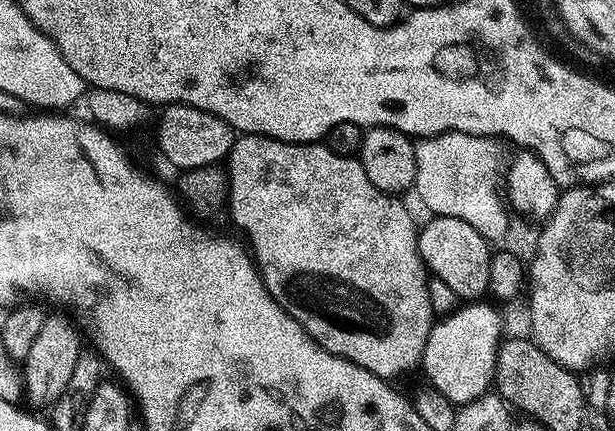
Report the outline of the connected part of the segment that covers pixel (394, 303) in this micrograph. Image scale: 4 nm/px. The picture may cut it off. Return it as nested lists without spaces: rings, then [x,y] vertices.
[[[241,134],[233,142],[232,149],[228,153],[226,174],[228,176],[227,214],[232,214],[233,225],[248,238],[247,246],[250,248],[250,254],[260,276],[264,278],[266,289],[274,297],[277,305],[290,317],[294,317],[294,321],[302,325],[302,329],[318,346],[332,355],[342,357],[374,373],[380,379],[389,381],[395,380],[395,375],[410,370],[415,363],[417,366],[423,360],[434,316],[430,309],[430,293],[428,292],[430,272],[425,267],[418,249],[418,223],[412,220],[411,213],[400,204],[401,200],[397,196],[388,195],[382,189],[375,187],[370,177],[366,177],[366,169],[362,169],[359,158],[334,153],[320,141],[287,143],[265,135]]]

